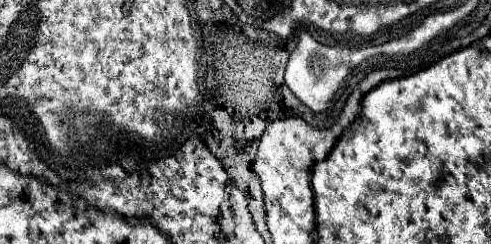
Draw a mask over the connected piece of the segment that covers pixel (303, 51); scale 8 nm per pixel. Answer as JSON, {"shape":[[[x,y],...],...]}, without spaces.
{"shape":[[[303,30],[299,34],[297,48],[293,50],[293,54],[291,54],[289,62],[287,62],[285,84],[313,112],[325,112],[327,106],[329,106],[329,102],[331,102],[331,98],[339,90],[341,82],[347,78],[347,67],[351,72],[355,67],[364,62],[362,53],[359,53],[359,51],[354,51],[354,53],[358,53],[358,57],[354,54],[354,57],[349,59],[349,50],[347,48],[343,48],[343,46],[323,46],[323,44],[319,44],[317,40],[313,40]]]}

